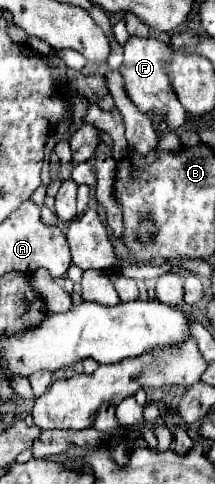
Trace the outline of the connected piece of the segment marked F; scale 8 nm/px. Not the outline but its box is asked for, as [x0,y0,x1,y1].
[121,36,187,128]

